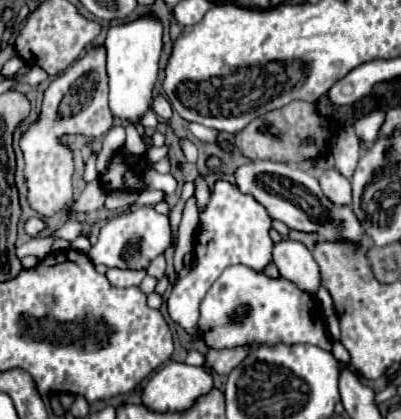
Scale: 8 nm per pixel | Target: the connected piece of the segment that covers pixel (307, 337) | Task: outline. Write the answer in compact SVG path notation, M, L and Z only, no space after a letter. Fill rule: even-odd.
M244 265L228 267L216 283L206 293L200 305L200 331L204 333L204 341L212 349L238 347L238 345L276 345L276 343L310 343L322 347L324 351L332 351L332 341L326 337L322 315L314 303L314 299L300 291L288 279L270 279L264 273L256 273ZM240 305L250 305L250 315L236 323L232 313Z

